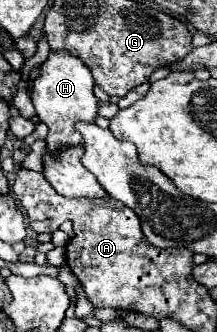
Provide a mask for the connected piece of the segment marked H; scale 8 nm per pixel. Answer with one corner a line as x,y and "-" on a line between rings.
66,50
50,52
46,62
40,64
40,74
32,82
32,104
38,118
50,128
46,144
48,152
60,150
60,146
82,146
82,136
74,130
74,122
94,122
98,116
98,100
92,94
94,78
90,68

